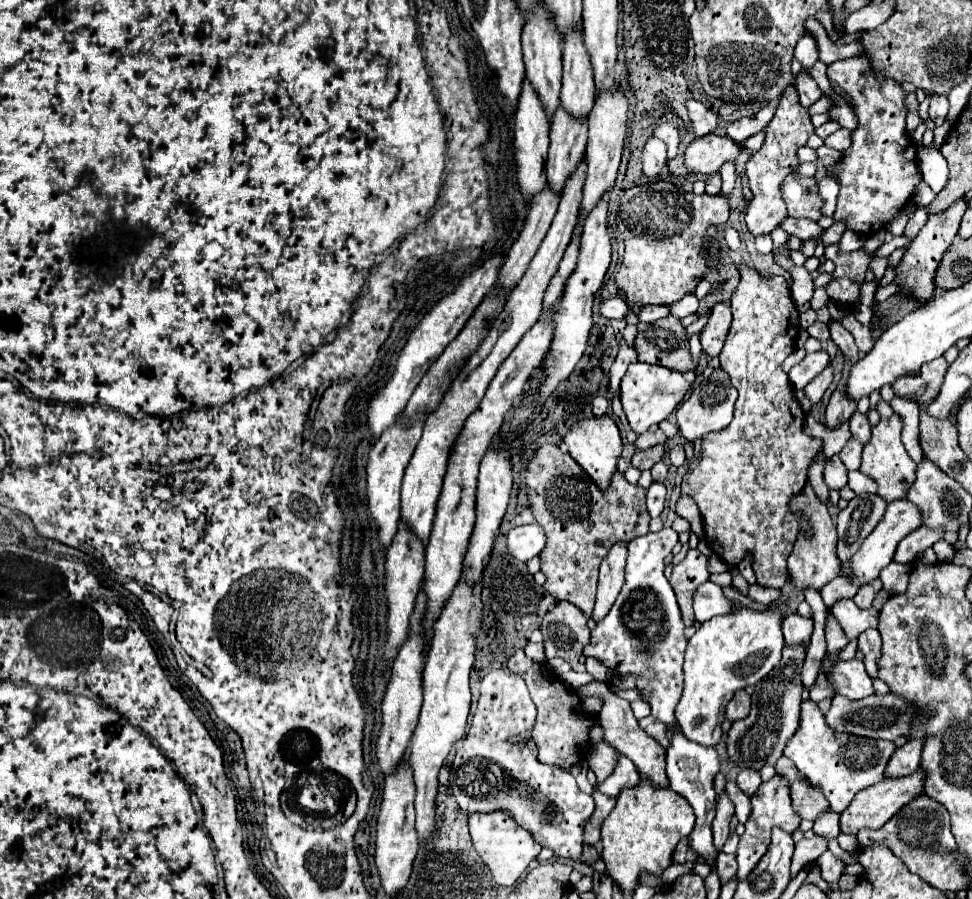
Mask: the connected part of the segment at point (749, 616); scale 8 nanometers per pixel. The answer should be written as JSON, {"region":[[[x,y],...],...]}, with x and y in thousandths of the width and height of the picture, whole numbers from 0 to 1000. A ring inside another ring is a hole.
{"region":[[[757,672],[757,681],[724,692],[708,712],[704,732],[704,768],[695,785],[695,801],[706,821],[722,830],[737,830],[745,814],[745,788],[757,768],[784,756],[800,736],[807,721],[805,676],[776,681]]]}

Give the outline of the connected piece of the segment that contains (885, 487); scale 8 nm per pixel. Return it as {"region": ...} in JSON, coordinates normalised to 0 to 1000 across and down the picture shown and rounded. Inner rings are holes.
{"region":[[[918,461],[918,465],[914,467],[905,465],[905,469],[897,474],[897,485],[893,494],[889,494],[889,503],[887,503],[885,525],[895,529],[903,538],[903,552],[907,552],[912,558],[932,554],[932,547],[940,534],[942,514],[934,507],[928,494],[928,476],[930,476],[930,469],[924,461]]]}

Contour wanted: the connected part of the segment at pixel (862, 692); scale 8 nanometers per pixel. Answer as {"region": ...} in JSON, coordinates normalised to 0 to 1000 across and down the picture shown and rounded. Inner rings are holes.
{"region":[[[864,734],[856,743],[856,754],[852,754],[862,772],[872,774],[874,779],[885,779],[899,772],[897,754],[891,750],[887,734]]]}

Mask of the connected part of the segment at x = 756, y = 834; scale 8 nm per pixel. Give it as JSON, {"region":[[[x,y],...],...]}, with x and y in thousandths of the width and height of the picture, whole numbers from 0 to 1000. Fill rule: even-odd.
{"region":[[[796,861],[790,870],[784,870],[782,877],[778,879],[778,883],[774,885],[774,905],[767,912],[767,925],[761,930],[761,939],[757,945],[757,957],[759,957],[759,977],[767,977],[774,966],[782,959],[782,954],[788,950],[790,941],[792,941],[792,923],[794,919],[802,919],[809,925],[817,925],[823,917],[823,908],[819,908],[817,899],[815,899],[815,888],[811,881],[811,870],[807,868],[807,863]]]}

